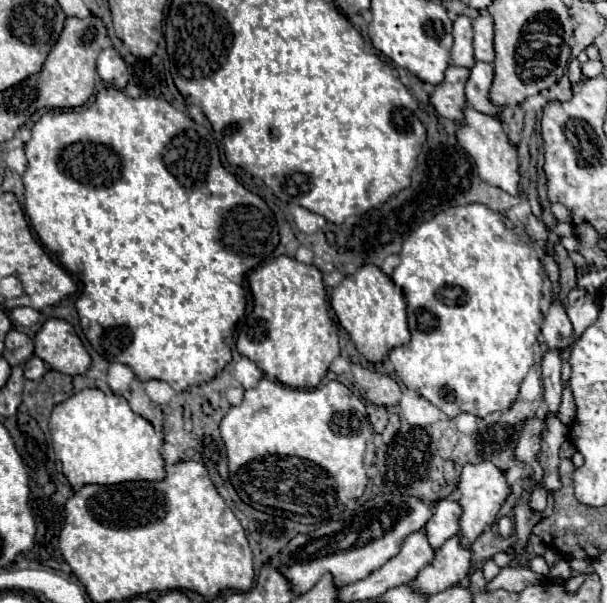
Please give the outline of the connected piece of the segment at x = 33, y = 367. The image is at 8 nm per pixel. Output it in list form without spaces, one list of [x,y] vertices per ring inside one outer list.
[[[32,356],[32,358],[24,364],[24,376],[30,378],[30,380],[42,378],[44,372],[46,372],[46,364],[44,364],[44,360],[38,358],[38,356]]]

